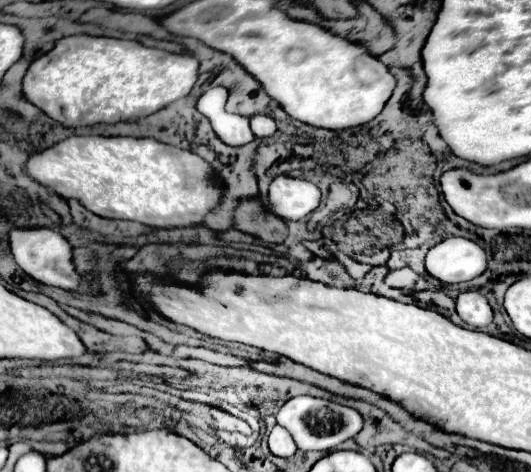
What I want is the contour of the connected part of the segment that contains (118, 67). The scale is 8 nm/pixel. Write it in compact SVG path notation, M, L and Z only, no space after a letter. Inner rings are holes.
M74 35L60 39L52 51L38 57L30 65L22 87L26 99L34 103L38 109L42 109L54 121L66 127L90 127L96 123L128 121L130 117L148 117L164 109L166 105L174 103L176 99L186 97L194 83L198 81L198 65L200 63L196 57L152 49L138 41Z

